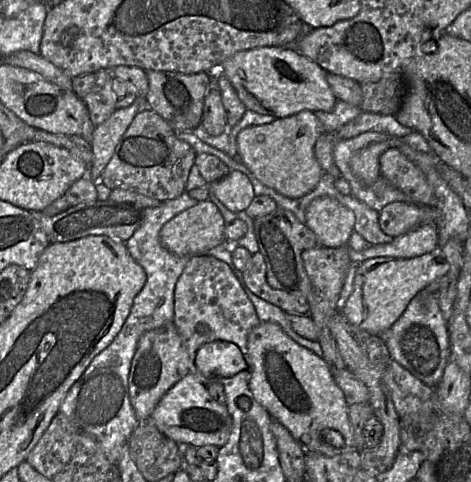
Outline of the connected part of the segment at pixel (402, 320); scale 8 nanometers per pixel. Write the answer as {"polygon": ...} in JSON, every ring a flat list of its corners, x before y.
{"polygon":[[421,290,408,304,392,327,384,333,384,342,391,359,416,375,416,370,404,356,401,349,401,338,413,325,425,326,435,336,442,360,449,360,450,345,448,321,444,318,439,306,437,294]]}

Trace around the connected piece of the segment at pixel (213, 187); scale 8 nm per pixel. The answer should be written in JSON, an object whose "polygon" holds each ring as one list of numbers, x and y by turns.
{"polygon":[[230,171,219,181,207,185,210,192,234,213,246,211,255,197,249,179,240,171]]}

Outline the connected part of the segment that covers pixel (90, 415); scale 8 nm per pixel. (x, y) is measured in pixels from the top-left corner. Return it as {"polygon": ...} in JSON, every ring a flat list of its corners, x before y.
{"polygon":[[184,191,180,196,172,200,162,202,160,206,145,208,141,226,125,242,125,246,131,257,144,269,146,282,142,290,133,300,131,311,121,330,111,344,93,358,81,377,71,386,63,400,59,411,83,433,93,437,99,444,107,459,115,466,119,461,123,446,140,421,131,405,129,397,129,371,132,358,136,351,139,338,147,331,160,328,174,322,174,291,176,283,185,269,191,256,177,256,162,247,159,241,161,228,179,213,195,206,198,201]]}

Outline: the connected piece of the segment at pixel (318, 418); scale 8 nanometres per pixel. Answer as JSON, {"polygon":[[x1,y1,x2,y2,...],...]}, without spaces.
{"polygon":[[260,322,251,329,247,338,247,349,249,389,254,398,272,419,294,434,294,438,306,452,334,456,355,450,353,430,348,416,348,404,343,392,334,381,331,367,322,357,296,343,278,324,271,322]]}

